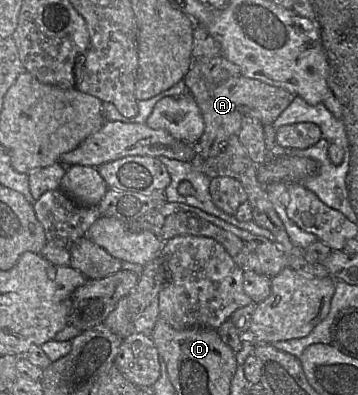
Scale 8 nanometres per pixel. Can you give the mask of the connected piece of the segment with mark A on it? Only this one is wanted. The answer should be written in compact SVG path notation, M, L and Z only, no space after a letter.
M196 68L189 69L184 78L186 91L191 94L200 108L204 131L195 143L196 156L206 160L226 150L232 137L239 137L243 118L258 120L263 126L272 126L276 119L293 102L295 95L243 76L233 76L218 84L211 84L199 76Z

